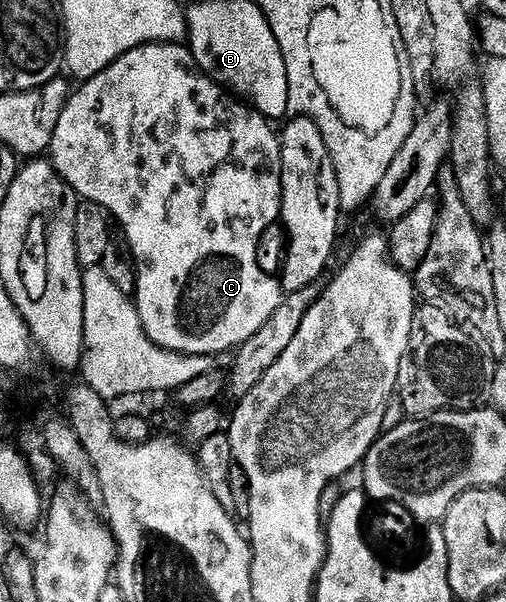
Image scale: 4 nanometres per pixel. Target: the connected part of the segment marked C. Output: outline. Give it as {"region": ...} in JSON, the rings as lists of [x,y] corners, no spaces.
{"region":[[[177,42],[174,44],[143,44],[134,50],[130,50],[126,54],[122,54],[122,58],[118,58],[106,70],[102,70],[97,76],[91,76],[89,80],[83,81],[79,85],[80,89],[73,91],[68,97],[68,105],[62,110],[62,118],[58,118],[58,130],[54,130],[54,138],[52,139],[52,147],[50,149],[50,162],[56,167],[58,173],[67,184],[76,191],[77,197],[83,198],[90,203],[96,203],[104,208],[104,211],[110,214],[113,221],[116,220],[124,227],[124,236],[128,239],[126,243],[127,251],[131,253],[131,258],[135,263],[136,269],[136,288],[134,293],[134,303],[142,326],[146,330],[146,334],[157,344],[159,348],[165,348],[171,352],[177,352],[183,356],[211,356],[219,357],[219,352],[231,353],[233,350],[239,349],[240,345],[247,343],[248,340],[254,338],[260,330],[262,330],[274,313],[278,310],[282,301],[282,284],[279,279],[276,280],[272,276],[267,276],[264,273],[264,268],[260,265],[260,260],[256,257],[256,251],[260,248],[260,239],[264,236],[264,231],[271,226],[272,223],[277,223],[280,220],[280,207],[282,206],[282,158],[280,157],[280,137],[273,121],[267,120],[265,116],[256,111],[255,108],[241,102],[231,92],[223,89],[220,85],[215,84],[212,79],[205,74],[196,64],[196,59],[192,57],[191,48],[183,43]]]}

